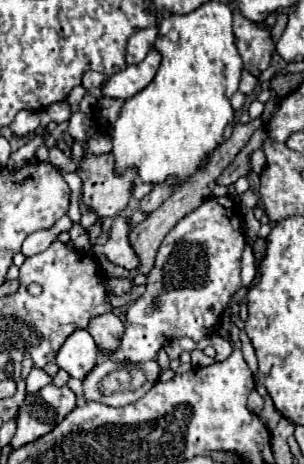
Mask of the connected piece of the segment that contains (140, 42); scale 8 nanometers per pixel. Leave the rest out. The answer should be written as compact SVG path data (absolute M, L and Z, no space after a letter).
M148 27L148 29L140 29L136 31L130 41L128 41L128 53L126 53L126 63L134 65L140 63L148 51L154 47L154 41L158 37L158 27Z

